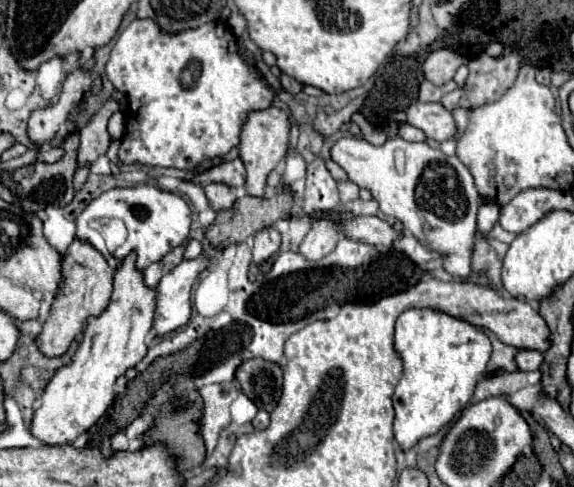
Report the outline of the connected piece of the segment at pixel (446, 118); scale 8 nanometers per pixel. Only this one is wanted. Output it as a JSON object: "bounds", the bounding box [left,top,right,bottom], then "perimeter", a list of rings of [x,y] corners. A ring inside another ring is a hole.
{"bounds":[406,103,456,141],"perimeter":[[[412,103],[406,111],[408,123],[422,129],[428,139],[446,141],[456,133],[452,113],[442,103]]]}

